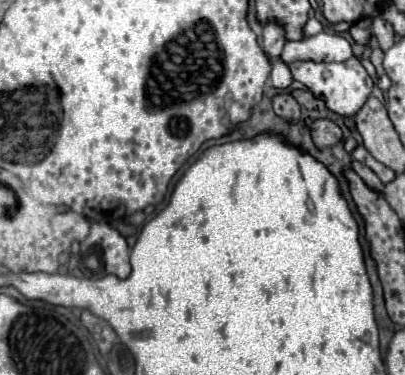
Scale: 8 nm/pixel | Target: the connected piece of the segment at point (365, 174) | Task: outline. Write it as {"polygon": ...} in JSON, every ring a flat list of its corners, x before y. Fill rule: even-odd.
{"polygon":[[351,161,351,169,353,169,353,171,355,171,355,173,357,173,357,175,371,187,371,189,375,189,377,193,383,191,385,185,379,181,379,177,377,177,367,165,363,165,363,163,359,163,359,161]]}

